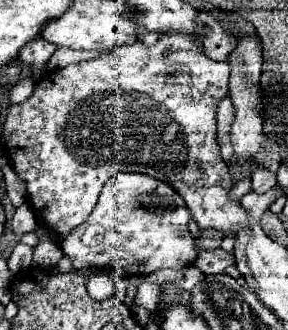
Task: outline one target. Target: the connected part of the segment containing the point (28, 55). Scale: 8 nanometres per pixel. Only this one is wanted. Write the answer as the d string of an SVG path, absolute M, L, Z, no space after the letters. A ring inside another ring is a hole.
M36 37L36 39L28 41L28 43L20 49L18 57L20 57L20 61L24 61L24 63L28 63L28 65L32 67L32 73L34 73L34 77L38 79L40 75L44 75L46 63L48 63L48 59L52 57L54 51L56 51L54 43L48 43L46 39Z

